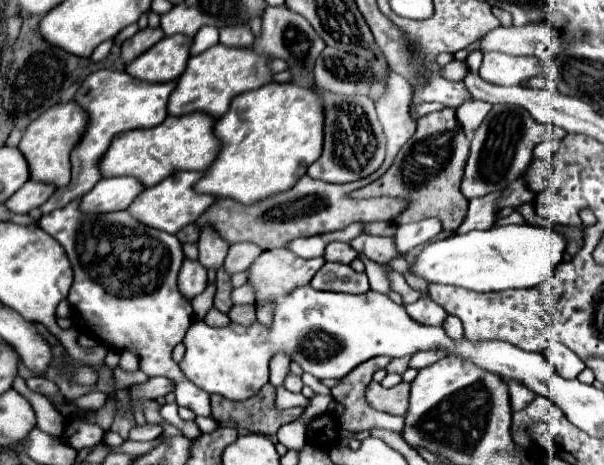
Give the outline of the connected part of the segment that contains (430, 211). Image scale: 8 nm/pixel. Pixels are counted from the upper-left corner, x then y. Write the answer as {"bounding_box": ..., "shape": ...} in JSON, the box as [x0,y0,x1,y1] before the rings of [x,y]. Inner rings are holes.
{"bounding_box":[352,108,470,232],"shape":[[[444,108],[440,112],[426,114],[418,120],[416,134],[404,144],[398,152],[394,166],[380,180],[356,190],[352,196],[368,198],[368,196],[400,196],[410,200],[410,208],[406,208],[396,224],[418,222],[424,218],[438,216],[442,220],[444,230],[454,232],[464,214],[468,210],[468,200],[460,192],[460,180],[464,174],[466,158],[470,148],[470,134],[456,120],[454,108]]]}

